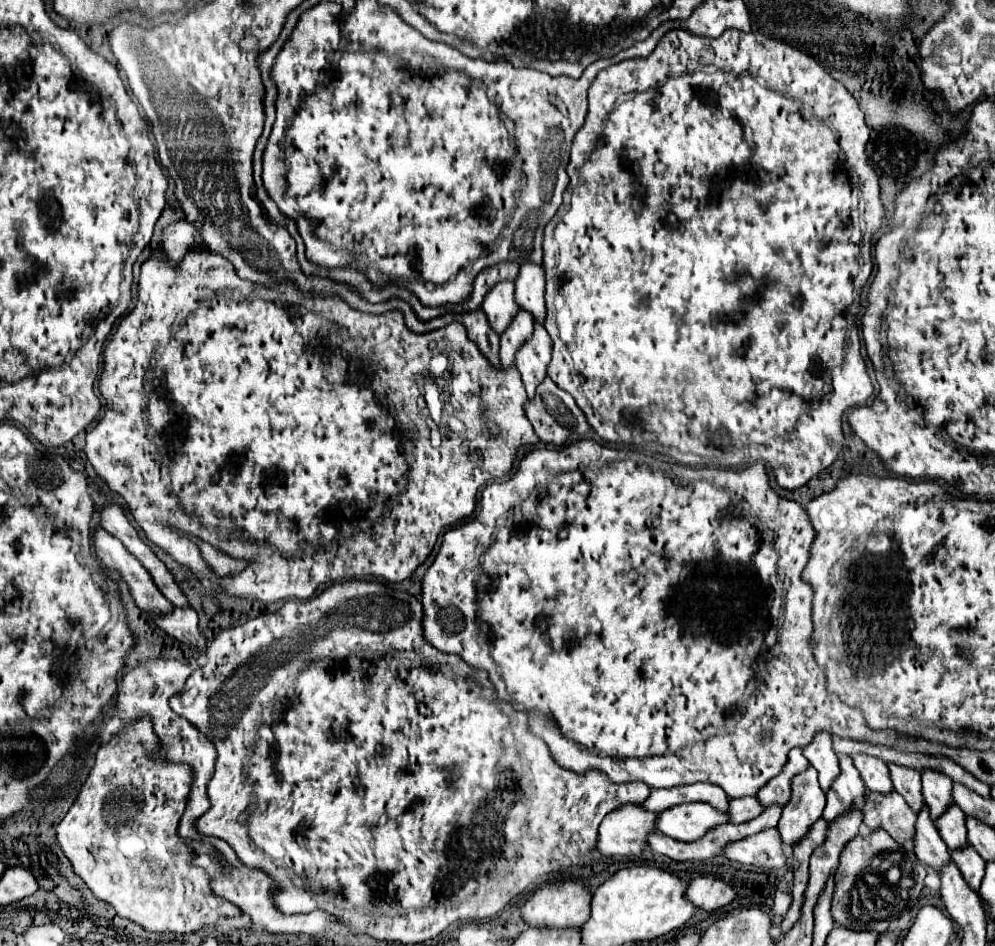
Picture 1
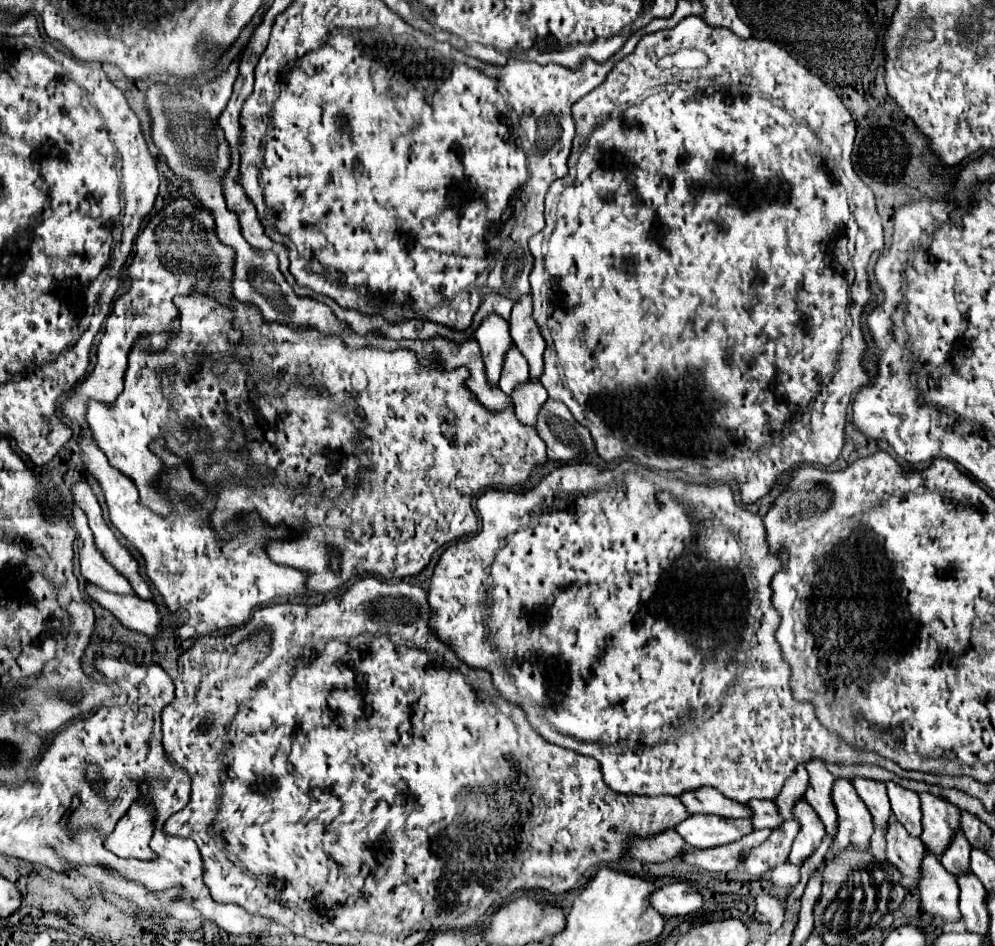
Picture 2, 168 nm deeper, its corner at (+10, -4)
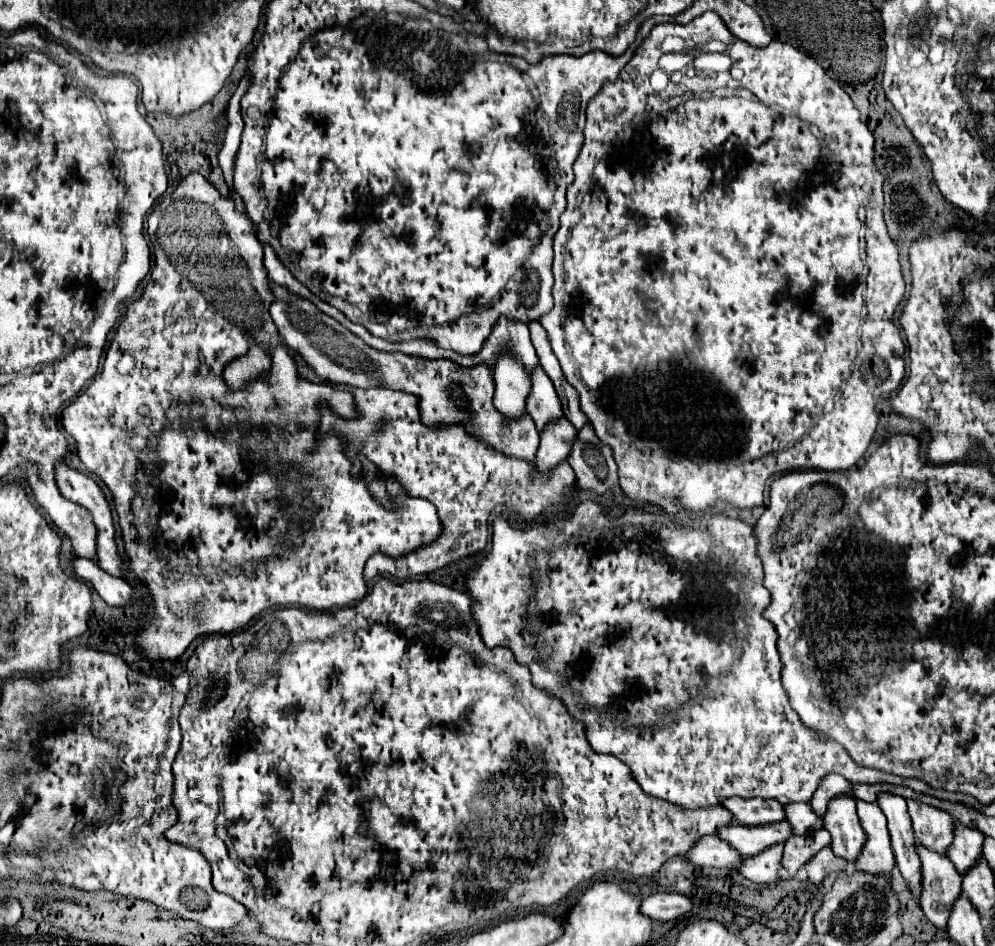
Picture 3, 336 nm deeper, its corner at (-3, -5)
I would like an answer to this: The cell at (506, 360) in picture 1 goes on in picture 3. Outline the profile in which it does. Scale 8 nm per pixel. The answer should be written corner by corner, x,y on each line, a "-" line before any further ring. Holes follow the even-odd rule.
537,366
531,374
531,392
527,396
527,412
533,416
537,428
545,426
545,420
553,420
557,416
563,416
559,396
553,388
553,382
543,372
541,366

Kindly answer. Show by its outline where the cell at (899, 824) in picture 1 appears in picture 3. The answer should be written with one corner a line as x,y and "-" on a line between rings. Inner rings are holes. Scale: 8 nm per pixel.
917,844
921,860
921,908
931,924
945,930
949,906
961,894
961,874
953,868
945,854
937,854
923,844

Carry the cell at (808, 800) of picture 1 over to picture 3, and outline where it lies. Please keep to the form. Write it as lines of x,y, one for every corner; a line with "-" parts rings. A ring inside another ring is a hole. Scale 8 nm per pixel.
825,846
809,860
809,864
805,864
805,870
807,870
811,882
821,884
827,874
845,870
845,866
847,866
847,860
841,860
839,856
833,854
831,846

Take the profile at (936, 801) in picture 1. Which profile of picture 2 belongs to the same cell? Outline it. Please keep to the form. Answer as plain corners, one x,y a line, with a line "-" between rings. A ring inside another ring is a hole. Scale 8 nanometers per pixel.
920,793
922,801
922,843
932,851
932,855
940,857
944,847
948,847
948,839
952,839
952,831
960,827
960,809
952,807
952,803
938,799
930,793

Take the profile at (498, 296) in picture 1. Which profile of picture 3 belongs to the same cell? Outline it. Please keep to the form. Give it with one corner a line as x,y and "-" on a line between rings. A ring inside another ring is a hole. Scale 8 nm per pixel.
503,350
495,362
495,408
507,420
523,416
527,394
529,374
525,366

